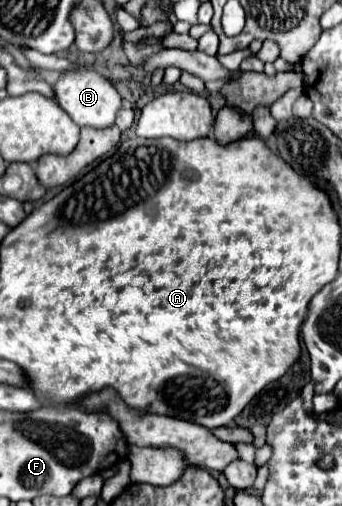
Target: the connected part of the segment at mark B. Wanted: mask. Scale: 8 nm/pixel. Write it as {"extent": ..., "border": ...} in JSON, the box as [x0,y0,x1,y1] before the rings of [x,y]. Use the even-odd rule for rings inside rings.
{"extent":[55,69,121,129],"border":[[[77,69],[71,73],[63,73],[55,83],[55,97],[57,103],[79,127],[93,127],[93,129],[111,127],[115,125],[115,117],[121,109],[121,95],[113,87],[113,83],[93,69]]]}

